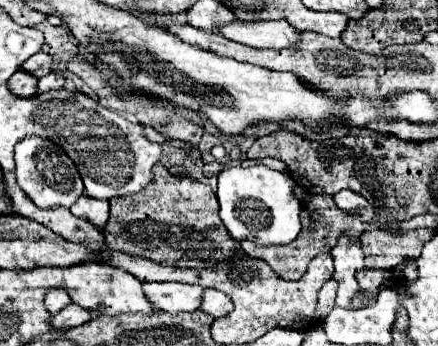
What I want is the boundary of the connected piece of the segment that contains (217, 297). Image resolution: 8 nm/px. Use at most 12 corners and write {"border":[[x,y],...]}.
{"border":[[207,289],[201,309],[223,317],[233,301],[221,291]]}

